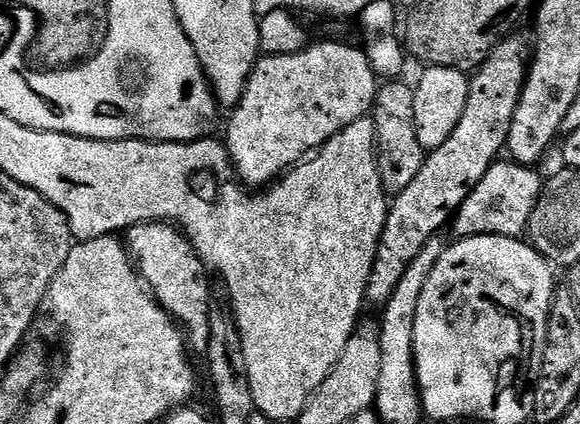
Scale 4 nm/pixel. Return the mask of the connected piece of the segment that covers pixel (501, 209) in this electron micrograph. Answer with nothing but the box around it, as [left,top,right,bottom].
[450,161,545,240]

